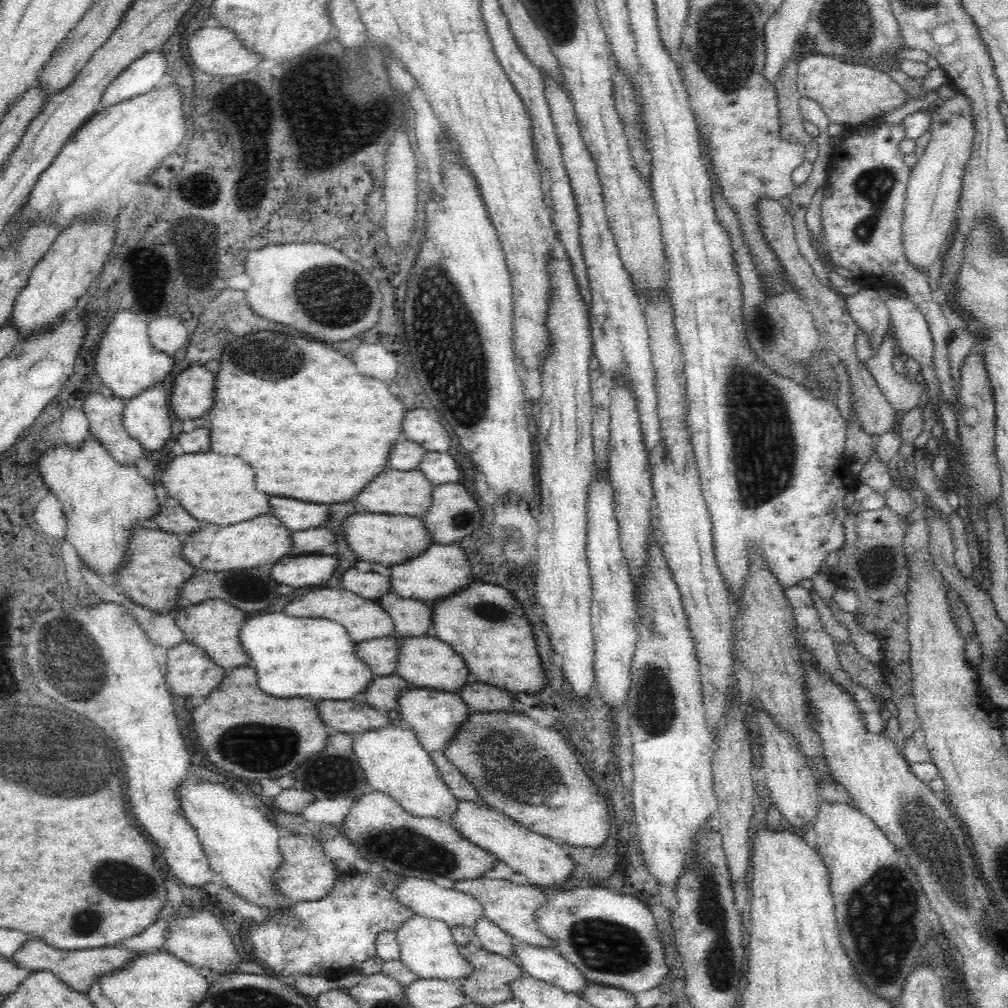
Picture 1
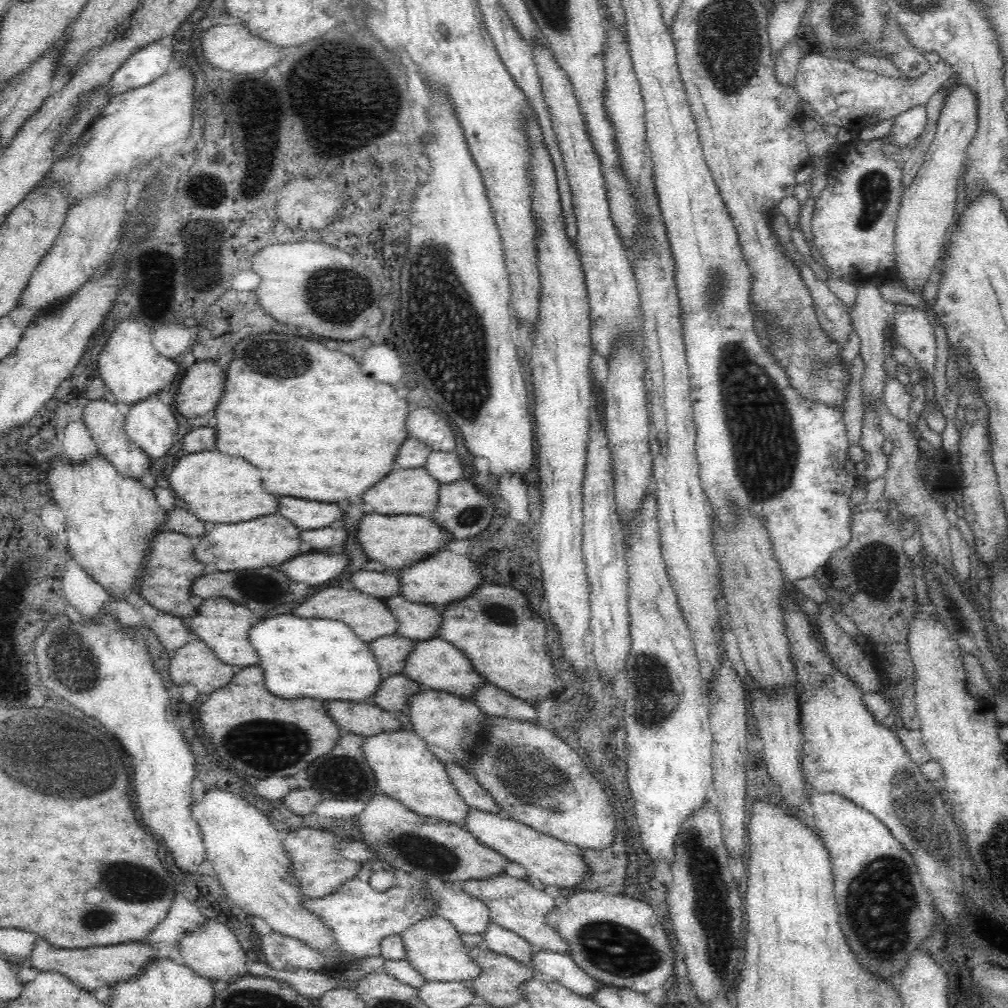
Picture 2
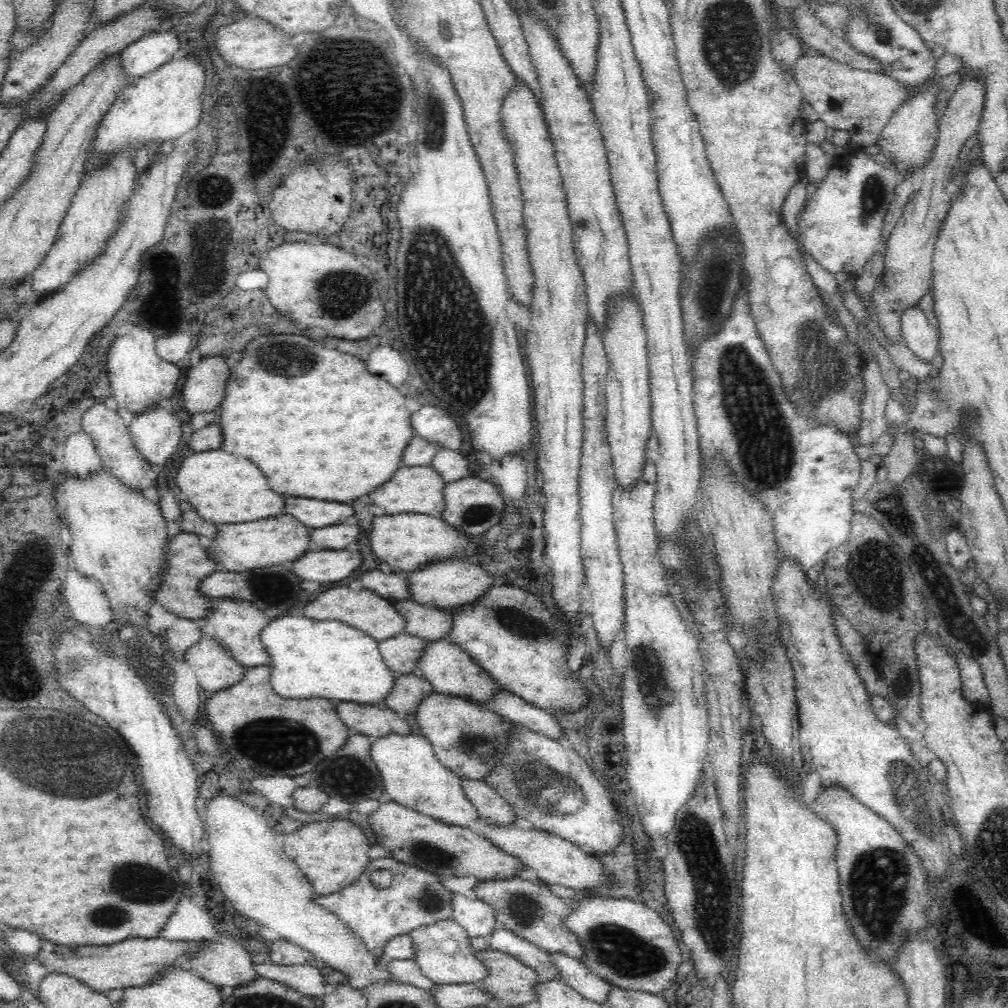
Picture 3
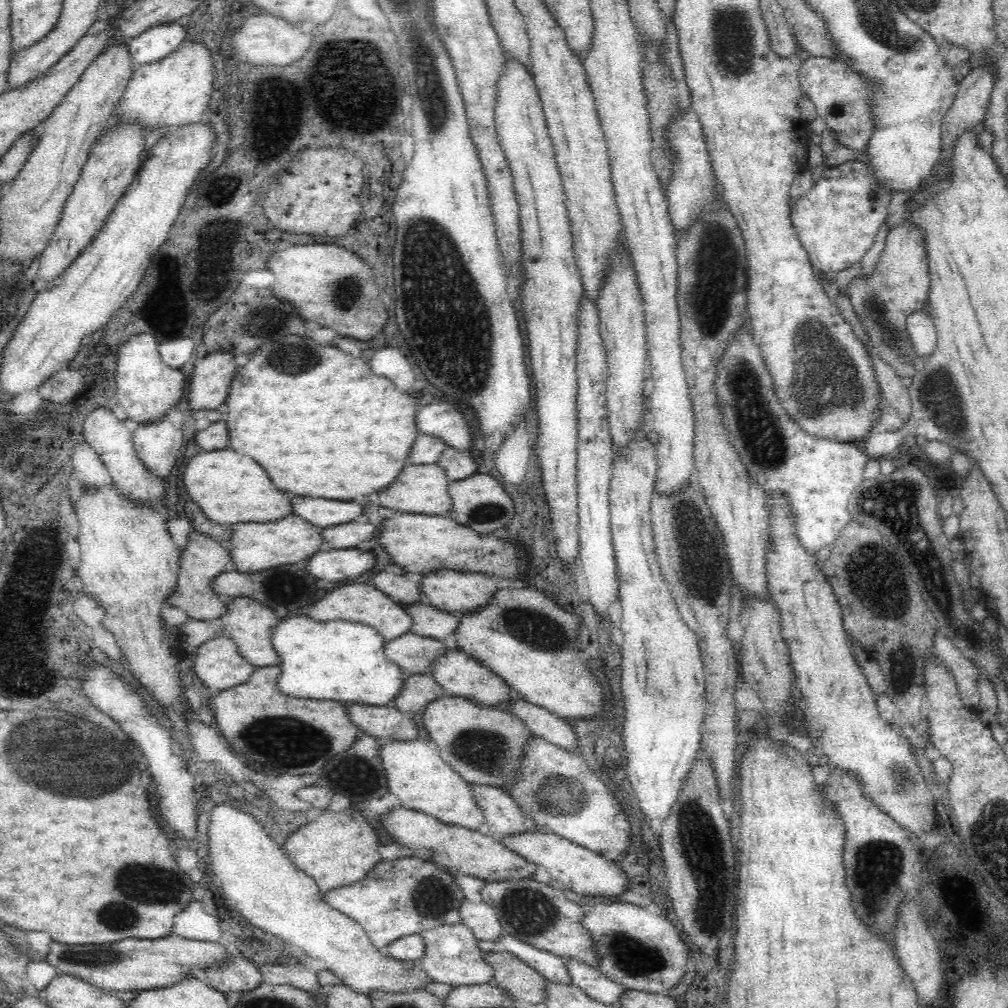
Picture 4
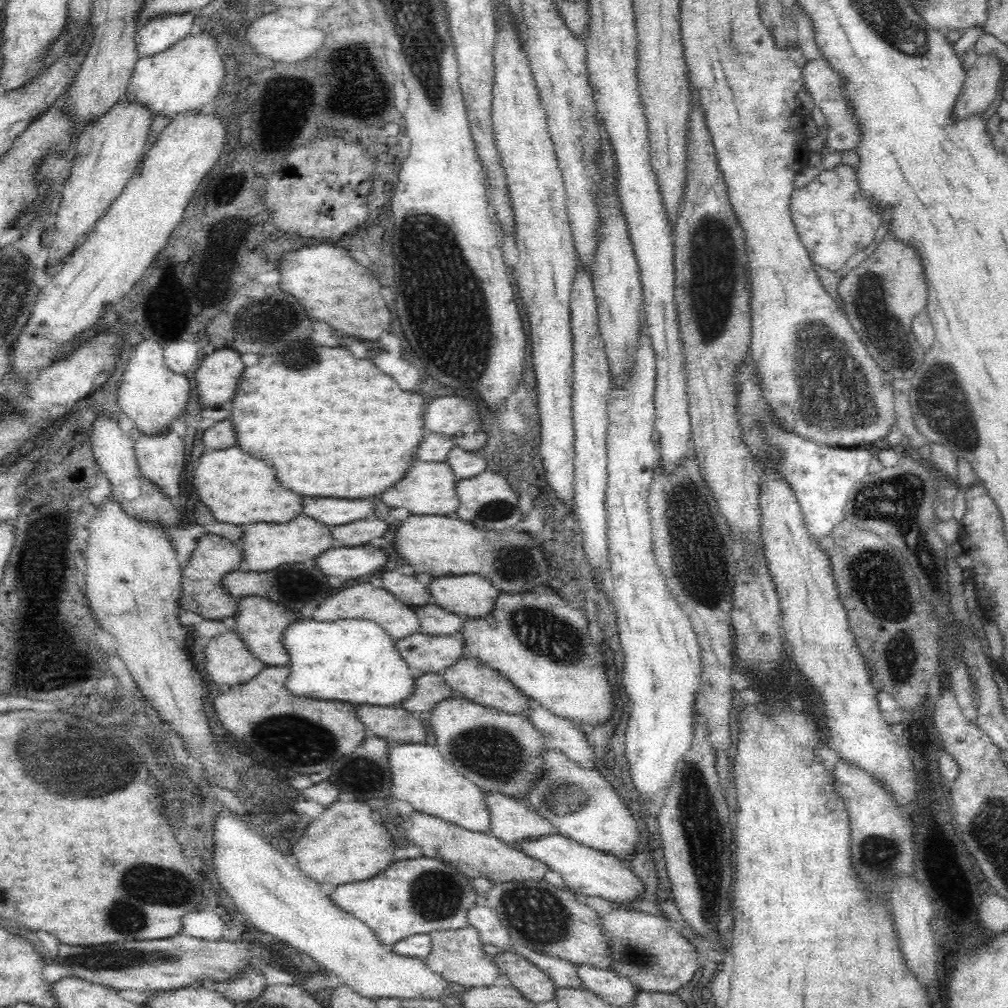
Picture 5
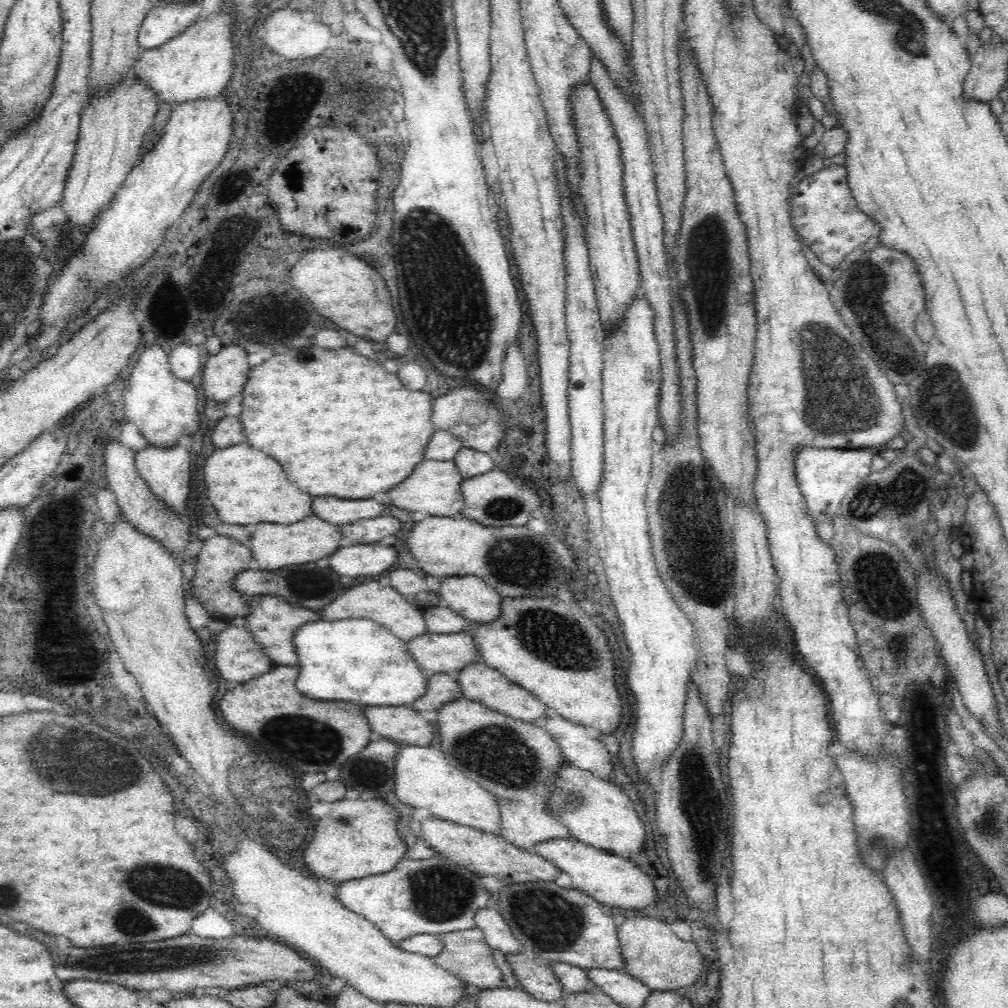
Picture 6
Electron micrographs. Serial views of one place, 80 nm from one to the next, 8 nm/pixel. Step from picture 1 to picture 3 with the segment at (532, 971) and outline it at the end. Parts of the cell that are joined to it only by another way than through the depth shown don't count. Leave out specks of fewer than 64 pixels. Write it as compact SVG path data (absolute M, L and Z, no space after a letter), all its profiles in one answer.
M556 952L550 954L550 963L558 971L558 980L572 987L578 994L585 996L588 1000L604 1003L612 985L606 980L596 976L590 968L582 964L580 959L574 959Z

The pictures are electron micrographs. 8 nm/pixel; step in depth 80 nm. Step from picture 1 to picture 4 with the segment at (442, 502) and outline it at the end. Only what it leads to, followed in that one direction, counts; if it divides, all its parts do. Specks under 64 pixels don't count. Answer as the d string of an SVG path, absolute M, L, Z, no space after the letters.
M474 474L463 480L449 482L448 495L452 499L452 508L446 516L454 523L464 525L479 535L488 535L500 530L504 524L512 522L514 506L510 496L502 489L500 481L488 474Z

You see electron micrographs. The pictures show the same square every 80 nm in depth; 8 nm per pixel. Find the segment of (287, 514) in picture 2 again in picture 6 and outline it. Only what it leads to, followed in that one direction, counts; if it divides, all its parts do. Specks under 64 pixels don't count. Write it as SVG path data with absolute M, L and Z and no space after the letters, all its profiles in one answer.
M322 496L322 498L314 498L312 514L320 516L327 523L345 525L354 520L362 520L362 518L374 518L385 512L384 506L372 498L342 500L342 498L334 498L334 496Z

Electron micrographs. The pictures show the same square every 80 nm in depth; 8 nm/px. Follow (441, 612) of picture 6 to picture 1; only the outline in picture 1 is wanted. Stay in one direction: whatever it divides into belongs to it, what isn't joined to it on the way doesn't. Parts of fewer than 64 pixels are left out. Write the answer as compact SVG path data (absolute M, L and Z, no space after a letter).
M391 590L377 598L376 603L392 618L394 635L400 637L422 636L433 625L430 606L425 601L402 598Z

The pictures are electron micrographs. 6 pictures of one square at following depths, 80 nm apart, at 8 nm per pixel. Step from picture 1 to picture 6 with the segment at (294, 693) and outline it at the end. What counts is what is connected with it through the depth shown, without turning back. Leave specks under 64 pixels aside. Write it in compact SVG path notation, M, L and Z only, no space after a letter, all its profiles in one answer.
M369 619L318 620L302 624L292 632L292 645L298 655L298 675L293 680L296 691L308 698L346 701L362 706L407 706L426 692L426 674L408 655L406 643L381 624Z

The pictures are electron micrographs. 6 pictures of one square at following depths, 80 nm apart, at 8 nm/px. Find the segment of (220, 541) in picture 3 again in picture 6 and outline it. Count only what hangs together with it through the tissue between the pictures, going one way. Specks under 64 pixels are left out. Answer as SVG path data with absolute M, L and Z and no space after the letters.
M306 516L294 524L258 523L250 536L248 547L252 553L252 564L258 570L276 570L290 564L306 564L324 559L340 548L340 526L324 522L318 516Z

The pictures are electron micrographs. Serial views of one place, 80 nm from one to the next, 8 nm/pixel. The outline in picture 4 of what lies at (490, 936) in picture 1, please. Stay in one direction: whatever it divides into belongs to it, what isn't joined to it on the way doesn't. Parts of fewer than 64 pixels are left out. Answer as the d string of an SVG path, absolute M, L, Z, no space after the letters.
M506 932L498 938L497 944L499 949L510 952L530 965L530 968L537 970L547 981L560 984L571 983L564 959L551 954L550 951L540 950Z

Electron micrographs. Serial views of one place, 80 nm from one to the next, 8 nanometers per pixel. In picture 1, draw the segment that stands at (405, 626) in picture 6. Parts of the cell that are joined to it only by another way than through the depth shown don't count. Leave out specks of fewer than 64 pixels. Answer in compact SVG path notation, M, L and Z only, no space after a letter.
M330 587L305 589L300 598L286 604L284 612L288 616L297 618L317 617L340 623L352 642L359 643L373 638L388 637L393 635L394 622L390 615L376 603L376 600L365 599L348 590L334 590Z

